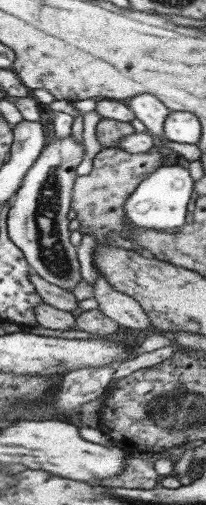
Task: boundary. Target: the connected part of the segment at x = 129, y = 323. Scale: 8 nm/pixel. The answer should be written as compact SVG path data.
M97 273L98 276L91 286L97 309L120 326L132 330L146 330L150 324L141 306L131 296L116 292L102 274Z

